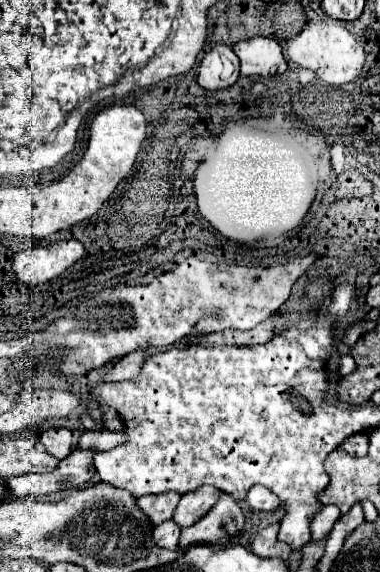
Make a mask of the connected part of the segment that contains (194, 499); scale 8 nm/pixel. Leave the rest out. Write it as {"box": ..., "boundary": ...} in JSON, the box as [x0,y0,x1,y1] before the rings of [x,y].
{"box":[173,485,219,527],"boundary":[[[203,485],[197,491],[185,493],[173,515],[177,525],[189,527],[195,521],[199,521],[217,503],[217,493],[219,493],[219,489],[215,489],[211,485]]]}

